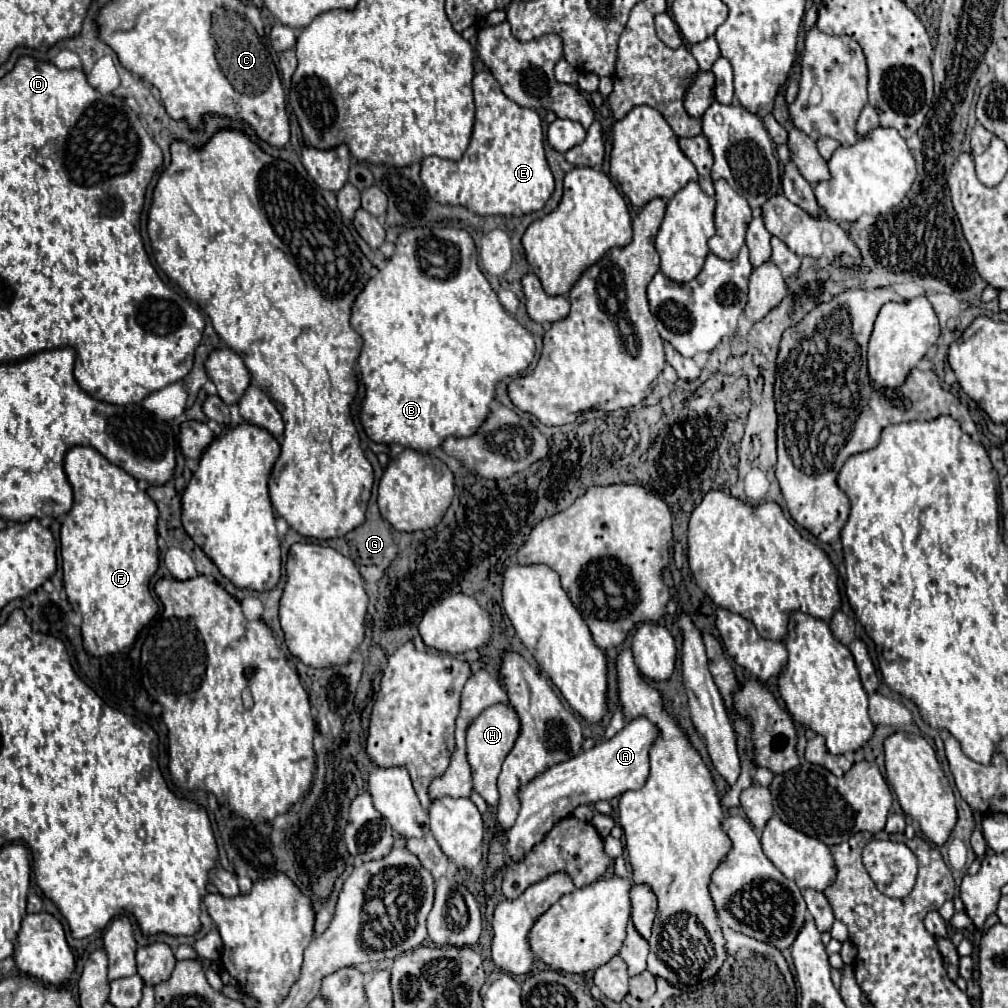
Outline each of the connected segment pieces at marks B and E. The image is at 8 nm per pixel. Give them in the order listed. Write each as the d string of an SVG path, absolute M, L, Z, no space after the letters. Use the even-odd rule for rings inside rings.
M412 228L400 234L396 254L356 298L350 322L364 342L358 364L366 386L360 412L366 436L376 444L400 444L422 454L434 454L448 436L474 436L488 418L496 384L522 374L536 352L534 336L502 308L480 272L474 240L458 228Z
M488 70L474 74L472 88L476 100L472 142L458 162L438 156L422 162L420 176L426 190L438 204L464 206L480 216L522 216L542 210L554 192L554 176L544 154L540 116L506 98Z

